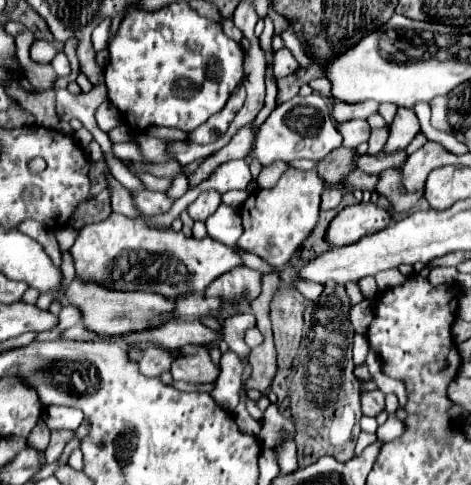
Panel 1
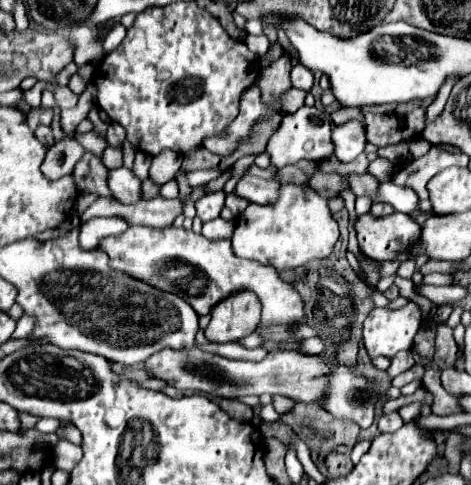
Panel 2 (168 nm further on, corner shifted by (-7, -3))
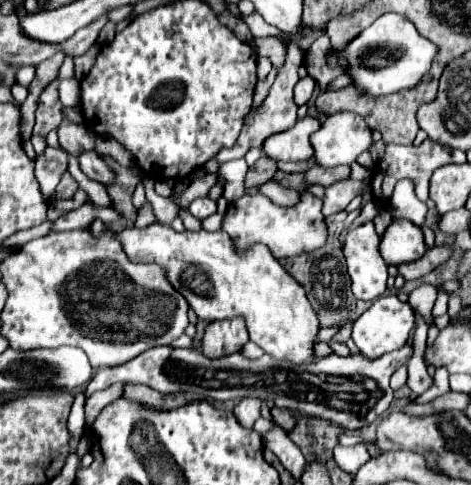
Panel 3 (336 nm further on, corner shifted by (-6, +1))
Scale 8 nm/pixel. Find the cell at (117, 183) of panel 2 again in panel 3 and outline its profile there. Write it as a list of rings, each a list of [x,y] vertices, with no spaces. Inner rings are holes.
[[[83,151],[79,155],[79,167],[89,179],[95,179],[95,181],[99,181],[103,185],[107,185],[107,183],[111,183],[115,179],[113,171],[107,167],[107,163],[95,151]]]

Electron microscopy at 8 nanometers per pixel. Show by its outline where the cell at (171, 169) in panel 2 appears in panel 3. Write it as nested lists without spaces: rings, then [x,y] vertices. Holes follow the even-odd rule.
[[[147,203],[139,213],[137,213],[137,221],[135,221],[135,227],[149,227],[149,225],[153,225],[153,223],[157,223],[157,217],[153,215],[153,211],[151,211],[151,205]]]

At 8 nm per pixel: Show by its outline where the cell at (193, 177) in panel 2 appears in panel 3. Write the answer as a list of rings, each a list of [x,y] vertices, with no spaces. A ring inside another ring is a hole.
[[[245,159],[229,161],[229,163],[223,163],[223,165],[221,165],[219,175],[225,179],[223,197],[225,197],[227,201],[237,199],[239,195],[245,193],[245,185],[243,185],[245,173],[247,173],[247,163],[245,163]]]

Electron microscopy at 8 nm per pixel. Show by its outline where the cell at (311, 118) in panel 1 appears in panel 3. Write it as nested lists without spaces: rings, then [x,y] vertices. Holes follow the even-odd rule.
[[[303,117],[295,123],[295,127],[273,135],[263,145],[267,157],[277,161],[307,161],[313,155],[313,147],[309,143],[311,133],[319,129],[319,121],[315,117]]]

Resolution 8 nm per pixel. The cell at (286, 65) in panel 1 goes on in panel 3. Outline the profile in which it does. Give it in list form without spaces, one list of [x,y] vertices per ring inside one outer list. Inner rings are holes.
[[[309,75],[303,77],[303,79],[295,85],[295,103],[297,103],[297,107],[305,105],[305,103],[311,99],[313,89],[315,89],[315,79],[311,79]]]

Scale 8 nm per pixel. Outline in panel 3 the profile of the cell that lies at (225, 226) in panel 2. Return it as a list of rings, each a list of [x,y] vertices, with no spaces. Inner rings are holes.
[[[179,209],[179,219],[183,221],[185,229],[193,229],[193,231],[199,231],[199,229],[201,229],[199,219],[195,219],[195,217],[189,213],[189,209]]]

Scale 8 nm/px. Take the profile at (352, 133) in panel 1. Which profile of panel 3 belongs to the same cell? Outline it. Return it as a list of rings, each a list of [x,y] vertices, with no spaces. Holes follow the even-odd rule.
[[[339,111],[339,113],[329,115],[325,123],[321,125],[321,129],[311,135],[311,145],[315,149],[313,153],[315,165],[325,167],[325,169],[331,169],[337,165],[351,165],[363,151],[369,151],[374,161],[377,162],[385,151],[384,141],[373,141],[371,129],[367,127],[367,123],[363,123],[363,117],[355,115],[353,111]]]

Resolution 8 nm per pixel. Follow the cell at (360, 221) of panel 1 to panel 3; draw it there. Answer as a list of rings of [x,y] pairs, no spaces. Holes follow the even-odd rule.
[[[395,219],[381,237],[379,251],[387,263],[389,257],[421,257],[427,251],[427,245],[417,225],[405,219]]]

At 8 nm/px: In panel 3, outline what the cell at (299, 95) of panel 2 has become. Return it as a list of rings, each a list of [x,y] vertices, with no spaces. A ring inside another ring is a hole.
[[[257,13],[241,15],[241,21],[247,23],[247,27],[251,29],[254,38],[277,37],[277,39],[287,47],[287,53],[285,53],[285,63],[279,67],[277,77],[275,77],[275,81],[273,81],[273,85],[271,85],[271,89],[269,89],[269,95],[265,97],[263,105],[247,115],[245,125],[243,125],[243,131],[241,131],[239,139],[235,141],[235,147],[231,147],[231,149],[227,149],[227,151],[221,151],[221,153],[217,155],[217,159],[219,159],[221,163],[231,161],[231,159],[241,159],[241,157],[245,157],[247,149],[251,149],[251,147],[263,147],[263,141],[265,141],[267,137],[291,129],[291,127],[295,125],[295,121],[297,121],[297,107],[295,107],[295,101],[293,101],[293,87],[295,87],[295,83],[299,81],[297,69],[299,69],[299,65],[303,65],[303,51],[299,49],[299,45],[297,45],[293,39],[289,39],[287,35],[283,35],[277,27],[271,27],[269,23],[265,23],[263,17],[259,17]]]

